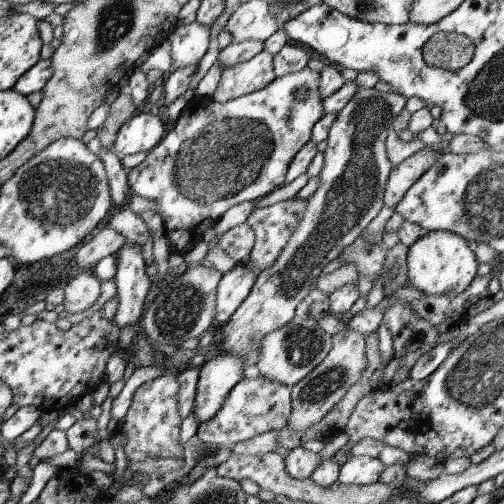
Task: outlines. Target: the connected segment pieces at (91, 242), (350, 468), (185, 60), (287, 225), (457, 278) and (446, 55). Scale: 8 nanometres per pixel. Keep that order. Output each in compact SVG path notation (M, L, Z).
M106 226L79 246L72 262L76 263L78 270L91 271L99 260L117 252L125 242L127 240L119 232Z
M351 455L338 468L337 481L341 484L355 484L355 486L373 484L377 482L384 468L380 459L365 455Z
M197 20L185 25L177 25L168 36L171 52L171 64L164 77L173 70L198 64L209 44L209 27L199 24Z
M307 199L280 201L272 206L253 209L246 218L247 224L254 232L254 245L249 253L247 268L255 270L255 274L269 268L279 250L287 244L293 228L297 226Z
M425 232L407 250L406 284L424 296L457 296L473 280L477 265L472 245L461 236L451 232Z
M437 33L423 44L422 59L428 67L453 71L469 64L473 52L470 38L457 33Z

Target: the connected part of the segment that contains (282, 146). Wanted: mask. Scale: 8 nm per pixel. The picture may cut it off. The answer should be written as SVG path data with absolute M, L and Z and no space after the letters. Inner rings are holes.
M308 67L299 70L299 72L294 72L291 74L286 74L282 77L276 77L273 79L267 86L264 86L261 90L240 96L239 98L234 98L233 100L219 104L215 102L212 97L207 96L198 96L193 95L189 100L186 100L185 106L182 108L175 124L164 133L163 138L159 141L157 146L154 146L146 153L146 158L134 166L130 171L126 173L127 184L129 186L129 196L136 194L137 196L142 196L155 202L157 204L156 213L161 217L161 222L163 224L165 238L167 238L166 244L168 245L169 252L175 253L186 253L187 250L191 250L197 242L201 239L201 234L206 228L211 228L217 222L217 218L223 214L231 206L239 204L240 202L256 202L258 199L261 199L269 192L281 187L285 184L284 178L287 174L287 167L289 162L297 151L310 140L311 128L313 124L321 118L323 115L321 96L318 92L318 82L319 82L320 73L309 69ZM298 88L305 89L305 98L295 98L295 90Z

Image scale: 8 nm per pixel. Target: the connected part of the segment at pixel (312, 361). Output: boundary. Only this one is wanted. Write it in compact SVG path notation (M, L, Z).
M316 319L287 322L285 326L265 334L259 344L259 356L256 357L257 369L265 380L279 382L291 388L303 376L307 376L331 350L331 335L319 327Z

